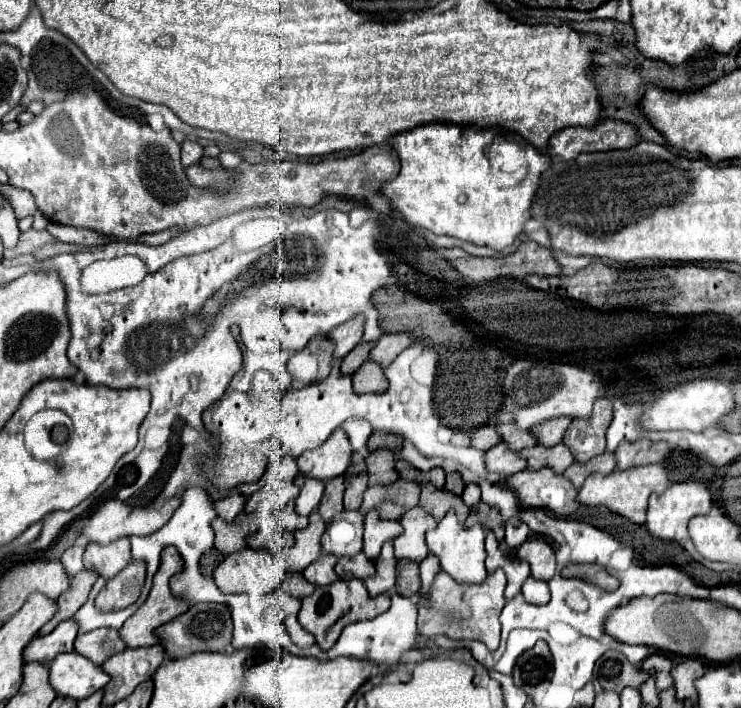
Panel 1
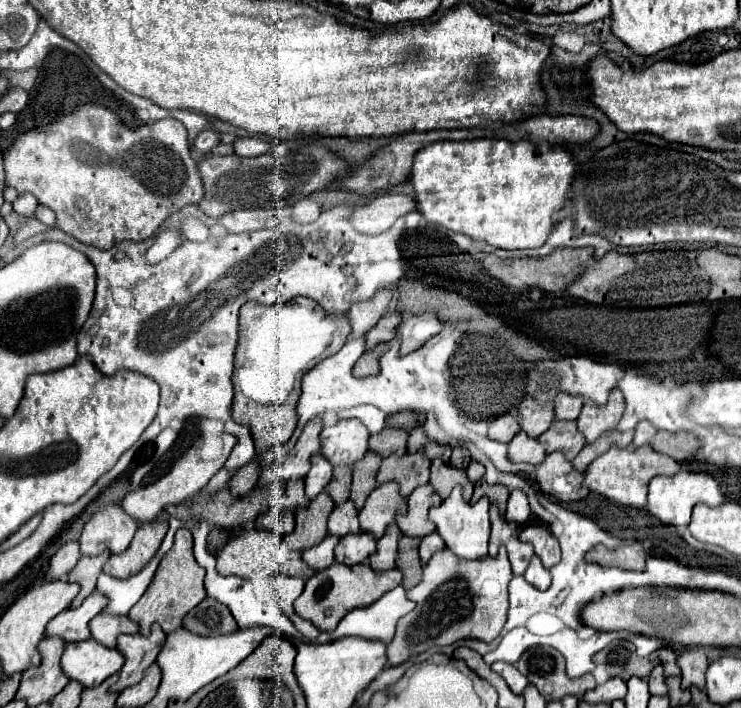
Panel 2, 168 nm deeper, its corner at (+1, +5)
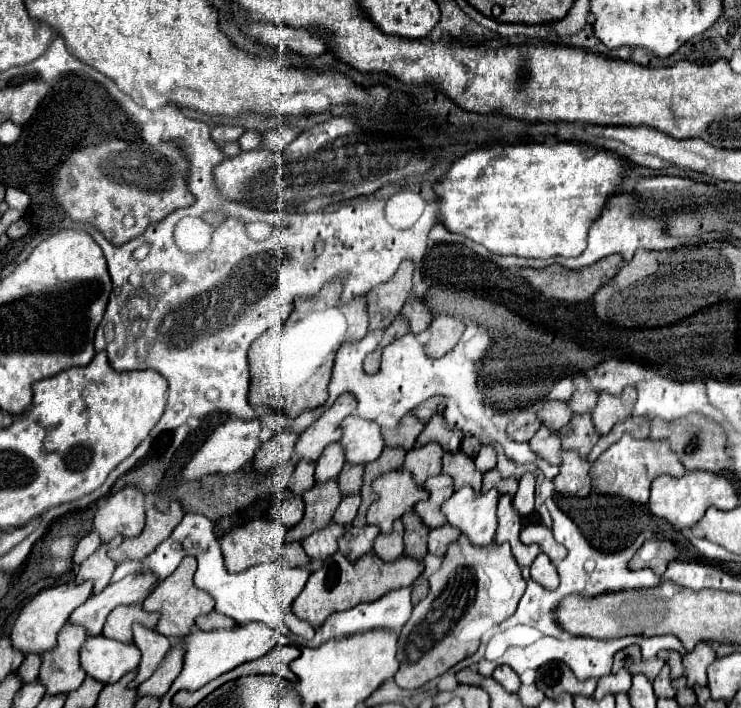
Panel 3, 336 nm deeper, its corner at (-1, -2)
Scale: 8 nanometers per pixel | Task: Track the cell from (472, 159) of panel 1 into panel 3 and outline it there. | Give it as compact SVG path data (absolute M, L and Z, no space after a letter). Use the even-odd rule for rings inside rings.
M519 143L519 145L495 145L495 147L483 147L483 149L473 149L465 153L463 157L455 159L453 165L447 171L447 177L437 181L433 185L433 191L437 193L439 199L439 219L445 225L447 231L459 233L483 247L487 247L495 255L517 255L517 257L535 257L535 259L549 259L555 255L561 257L577 257L583 253L587 245L587 231L589 225L601 215L601 209L607 201L607 197L621 185L623 179L623 159L617 157L611 151L587 145L587 143Z

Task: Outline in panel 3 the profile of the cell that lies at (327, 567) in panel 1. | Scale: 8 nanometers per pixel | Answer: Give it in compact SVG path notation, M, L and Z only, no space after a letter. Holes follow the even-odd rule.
M331 523L329 529L323 529L319 533L313 533L311 537L305 537L301 545L311 559L327 559L337 551L337 541L341 535L343 535L343 527Z

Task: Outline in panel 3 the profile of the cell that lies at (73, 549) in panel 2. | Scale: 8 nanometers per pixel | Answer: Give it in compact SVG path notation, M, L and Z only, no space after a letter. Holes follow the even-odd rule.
M89 533L87 537L83 537L83 539L79 541L75 553L73 553L73 565L75 565L75 567L81 565L99 545L101 545L101 541L99 541L99 537L95 537L95 533Z

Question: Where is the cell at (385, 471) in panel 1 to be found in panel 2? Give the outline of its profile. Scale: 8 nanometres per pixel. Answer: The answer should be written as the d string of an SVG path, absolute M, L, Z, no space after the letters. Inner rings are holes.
M385 426L379 434L373 434L369 440L369 446L375 454L387 458L391 454L403 456L407 452L407 430L405 428L393 428Z

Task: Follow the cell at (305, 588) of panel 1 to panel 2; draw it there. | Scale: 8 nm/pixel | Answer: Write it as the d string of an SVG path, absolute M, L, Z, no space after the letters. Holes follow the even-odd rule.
M293 552L293 554L289 556L289 560L285 562L285 574L307 580L307 578L311 578L311 576L315 574L315 570L309 568L309 566L305 566L305 562L301 560L301 554L299 554L299 552Z

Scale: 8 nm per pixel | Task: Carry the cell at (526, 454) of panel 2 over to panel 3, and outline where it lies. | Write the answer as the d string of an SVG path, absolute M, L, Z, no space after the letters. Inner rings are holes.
M541 427L533 435L533 439L529 441L529 447L541 459L551 461L551 465L559 465L561 463L561 457L559 457L559 453L561 453L561 441L559 441L559 437L557 437L555 431L549 431L549 429Z

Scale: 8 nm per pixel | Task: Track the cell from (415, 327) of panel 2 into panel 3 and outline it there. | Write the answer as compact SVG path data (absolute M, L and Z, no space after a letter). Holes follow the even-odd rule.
M437 315L431 325L427 327L429 339L423 345L425 355L427 357L441 357L445 355L461 337L465 329L465 323L457 317L449 317L449 315Z

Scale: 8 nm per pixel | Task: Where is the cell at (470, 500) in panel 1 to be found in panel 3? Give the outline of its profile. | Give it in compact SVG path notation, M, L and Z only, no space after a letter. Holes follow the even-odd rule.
M483 447L479 451L479 455L475 457L475 469L481 471L481 473L487 473L487 471L495 469L495 463L497 463L497 453L491 447Z

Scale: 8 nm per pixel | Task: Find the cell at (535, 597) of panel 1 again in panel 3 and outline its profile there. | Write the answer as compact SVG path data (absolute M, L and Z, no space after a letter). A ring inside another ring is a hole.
M539 553L537 559L531 565L531 579L535 583L539 583L545 589L555 589L559 585L559 575L555 565L549 561L549 557L545 553Z

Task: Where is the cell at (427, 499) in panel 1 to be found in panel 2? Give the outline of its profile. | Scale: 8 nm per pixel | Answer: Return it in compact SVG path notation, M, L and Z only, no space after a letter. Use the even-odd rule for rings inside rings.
M435 458L431 464L431 486L441 498L447 498L457 484L463 484L463 498L469 502L473 494L473 484L469 482L465 470L449 466L443 458Z

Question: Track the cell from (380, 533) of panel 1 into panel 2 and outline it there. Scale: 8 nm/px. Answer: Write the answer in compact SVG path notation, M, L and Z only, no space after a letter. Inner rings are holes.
M387 482L387 484L377 486L369 494L363 510L359 512L361 530L367 530L375 538L381 538L385 528L395 520L397 512L405 504L407 504L407 498L401 496L397 482Z

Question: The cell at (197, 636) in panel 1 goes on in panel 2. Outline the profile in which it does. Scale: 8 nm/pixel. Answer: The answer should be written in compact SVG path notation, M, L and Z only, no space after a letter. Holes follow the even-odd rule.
M205 598L197 608L193 608L185 618L183 626L193 634L229 634L237 630L237 622L231 612L213 598Z

